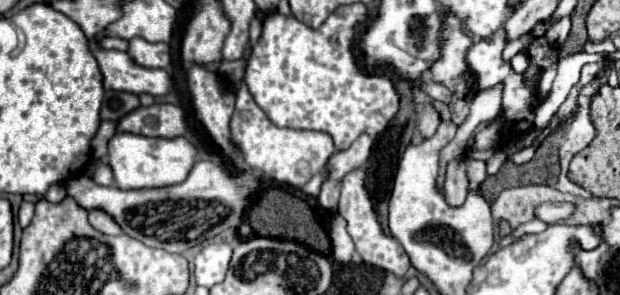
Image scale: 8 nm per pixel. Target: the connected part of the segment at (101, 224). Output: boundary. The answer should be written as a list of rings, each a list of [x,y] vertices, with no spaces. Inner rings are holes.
[[[91,210],[89,212],[89,222],[91,226],[95,226],[95,230],[103,232],[103,234],[121,234],[121,226],[113,220],[113,216],[109,216],[103,210]]]

